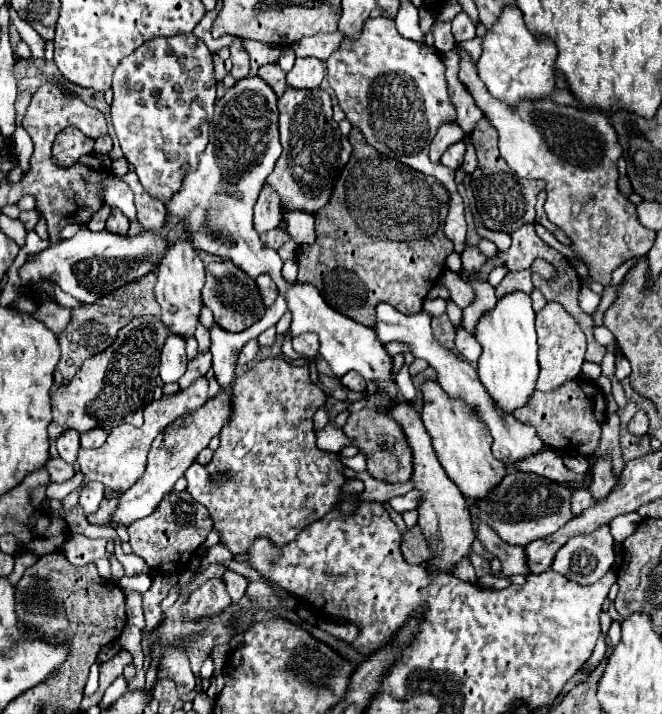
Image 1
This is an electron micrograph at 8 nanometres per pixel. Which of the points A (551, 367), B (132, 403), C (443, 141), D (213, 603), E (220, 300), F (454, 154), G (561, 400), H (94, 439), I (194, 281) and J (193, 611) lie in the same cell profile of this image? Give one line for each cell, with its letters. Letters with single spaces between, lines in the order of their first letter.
A
B
C
D J
E
F
G
H
I

